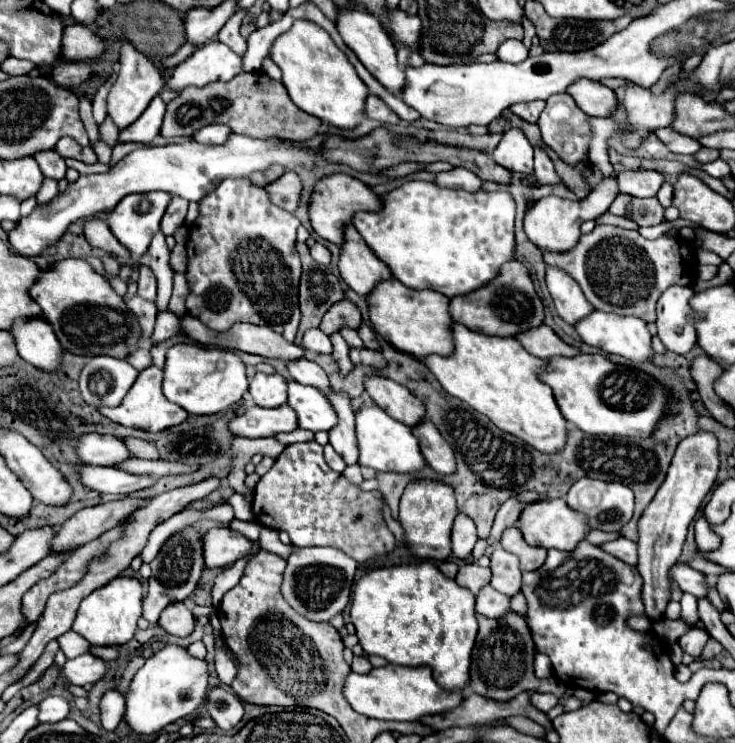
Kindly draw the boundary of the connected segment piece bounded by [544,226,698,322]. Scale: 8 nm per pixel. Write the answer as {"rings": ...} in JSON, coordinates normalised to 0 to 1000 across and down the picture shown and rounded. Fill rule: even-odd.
{"rings":[[[811,304],[803,315],[792,315],[781,336],[767,342],[740,339],[740,350],[781,374],[811,417],[865,425],[876,433],[893,431],[893,404],[898,396],[917,382],[941,385],[950,361],[944,334],[922,318],[903,315],[893,323],[879,323],[865,310],[841,304]]]}

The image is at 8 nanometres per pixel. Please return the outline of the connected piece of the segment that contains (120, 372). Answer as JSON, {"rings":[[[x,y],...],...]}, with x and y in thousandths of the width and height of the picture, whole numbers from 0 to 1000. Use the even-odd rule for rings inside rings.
{"rings":[[[131,479],[131,482],[120,485],[120,490],[114,493],[114,498],[109,503],[109,528],[112,528],[112,536],[128,549],[161,546],[166,541],[166,536],[171,533],[171,528],[185,514],[185,509],[188,509],[188,498],[182,493],[177,493],[171,485],[152,482],[152,479]],[[128,501],[144,501],[150,506],[152,522],[147,530],[131,533],[122,528],[120,514]]]}

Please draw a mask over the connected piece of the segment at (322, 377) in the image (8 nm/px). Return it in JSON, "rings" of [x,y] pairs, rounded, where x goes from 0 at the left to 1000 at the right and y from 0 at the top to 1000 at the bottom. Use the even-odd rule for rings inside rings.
{"rings":[[[411,482],[408,487],[395,487],[392,490],[392,498],[395,498],[395,503],[397,503],[397,509],[403,514],[416,517],[416,520],[427,520],[427,522],[433,522],[441,530],[449,528],[446,503],[430,487]]]}

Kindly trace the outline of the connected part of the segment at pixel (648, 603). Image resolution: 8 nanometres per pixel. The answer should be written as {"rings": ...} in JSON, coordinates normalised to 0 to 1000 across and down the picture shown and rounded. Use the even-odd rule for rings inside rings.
{"rings":[[[947,581],[925,595],[914,624],[909,630],[909,641],[898,659],[893,662],[890,673],[882,678],[876,692],[871,694],[871,727],[868,727],[868,770],[876,781],[873,791],[873,810],[879,829],[884,834],[903,832],[906,816],[914,808],[914,783],[912,783],[912,764],[922,756],[928,743],[928,732],[933,727],[936,705],[950,692],[950,684],[958,668],[974,649],[977,638],[977,592],[966,581]]]}

